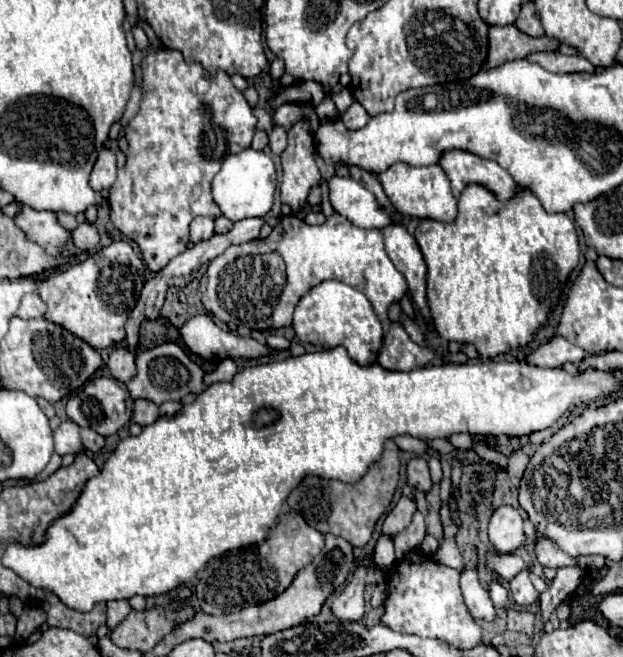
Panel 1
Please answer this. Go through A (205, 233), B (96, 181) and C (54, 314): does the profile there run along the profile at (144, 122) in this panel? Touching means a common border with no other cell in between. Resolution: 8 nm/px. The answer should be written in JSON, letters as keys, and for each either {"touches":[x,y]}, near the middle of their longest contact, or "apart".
{"A":{"touches":[194,218]},"B":{"touches":[115,179]},"C":{"touches":[139,253]}}

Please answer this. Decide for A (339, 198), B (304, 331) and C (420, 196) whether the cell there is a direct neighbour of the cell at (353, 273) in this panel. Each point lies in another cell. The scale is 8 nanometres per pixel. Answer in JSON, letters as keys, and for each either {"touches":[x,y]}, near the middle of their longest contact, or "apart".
{"A":{"touches":[354,224]},"B":{"touches":[348,285]},"C":"apart"}

